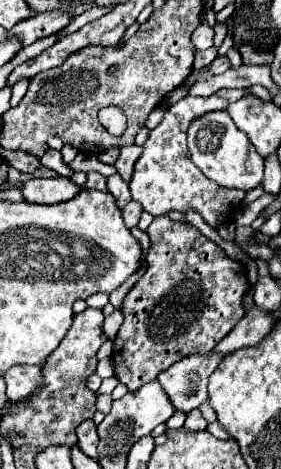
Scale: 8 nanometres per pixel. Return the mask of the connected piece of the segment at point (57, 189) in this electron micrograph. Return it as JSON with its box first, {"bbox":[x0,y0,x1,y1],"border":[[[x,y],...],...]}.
{"bbox":[23,177,81,205],"border":[[[49,177],[49,179],[29,179],[23,183],[23,195],[31,203],[55,205],[77,197],[81,191],[69,177]]]}

